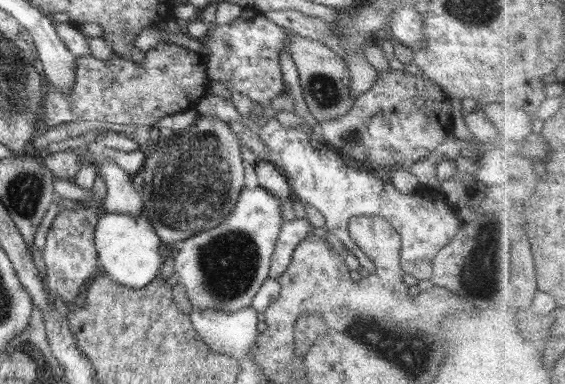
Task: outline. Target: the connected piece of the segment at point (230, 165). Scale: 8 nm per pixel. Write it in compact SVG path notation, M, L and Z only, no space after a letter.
M199 112L193 124L173 140L173 144L161 144L161 148L153 148L143 163L143 204L147 218L153 222L153 228L163 243L184 241L197 233L215 228L233 212L237 204L237 196L245 187L245 169L241 153L241 142L228 123L217 116Z

